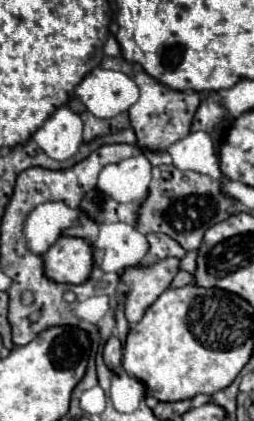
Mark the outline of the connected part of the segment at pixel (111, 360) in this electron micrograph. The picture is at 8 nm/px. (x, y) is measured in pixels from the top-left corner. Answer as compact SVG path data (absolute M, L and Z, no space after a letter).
M111 335L105 343L105 349L103 349L103 359L105 359L105 365L109 369L115 369L119 363L121 363L121 343L115 335Z

